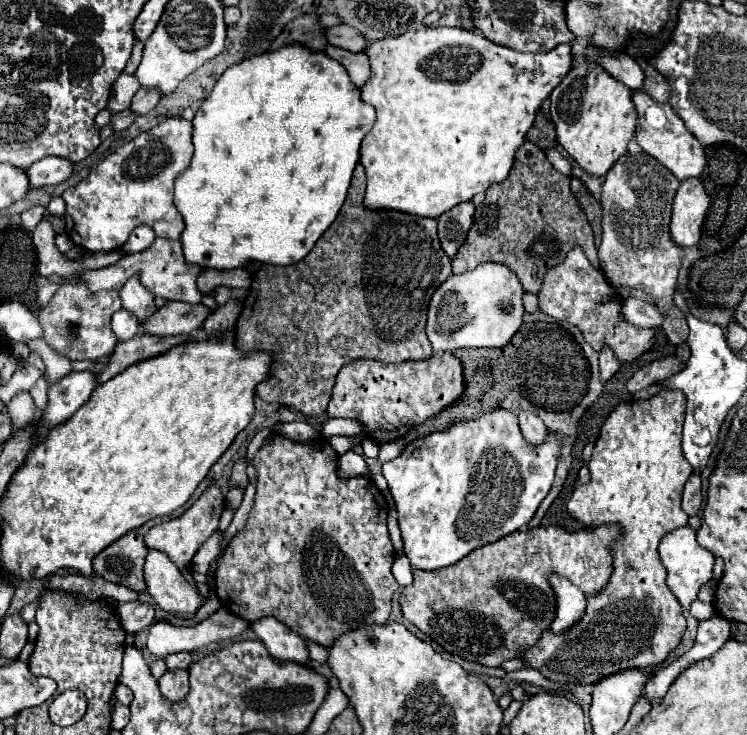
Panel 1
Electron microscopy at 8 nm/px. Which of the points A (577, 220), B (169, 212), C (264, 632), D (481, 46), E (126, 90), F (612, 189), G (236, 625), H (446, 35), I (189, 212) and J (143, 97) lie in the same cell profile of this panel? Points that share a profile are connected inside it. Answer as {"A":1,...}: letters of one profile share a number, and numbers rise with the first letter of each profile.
{"A":1,"B":2,"C":3,"D":4,"E":5,"F":6,"G":7,"H":4,"I":8,"J":9}

